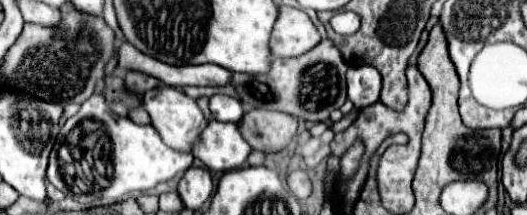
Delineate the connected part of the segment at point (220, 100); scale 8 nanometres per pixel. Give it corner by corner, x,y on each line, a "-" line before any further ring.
212,95
210,113
216,121
230,121
230,123
238,123
244,115
240,101
236,97
228,97
228,95

